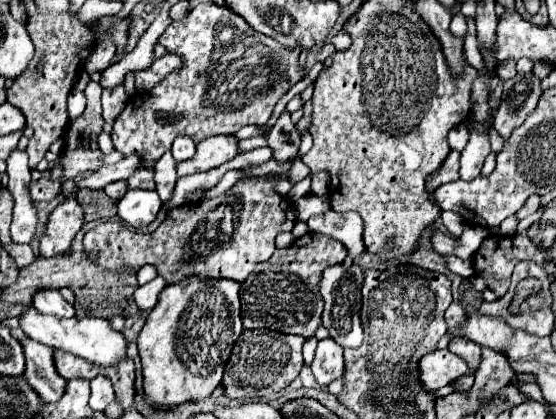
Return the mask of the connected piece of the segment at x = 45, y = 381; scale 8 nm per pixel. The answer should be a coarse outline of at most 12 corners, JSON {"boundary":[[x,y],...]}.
{"boundary":[[24,339],[24,375],[42,401],[58,401],[66,379],[52,349]]}

